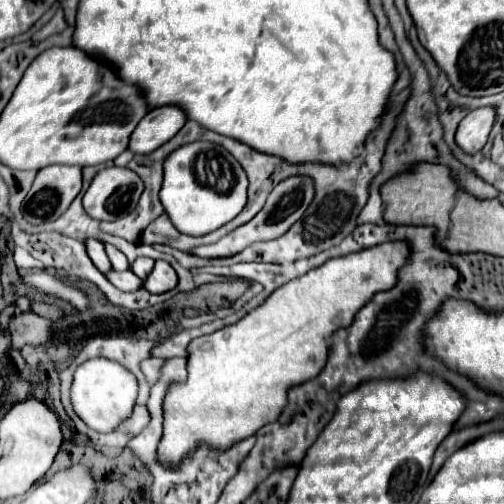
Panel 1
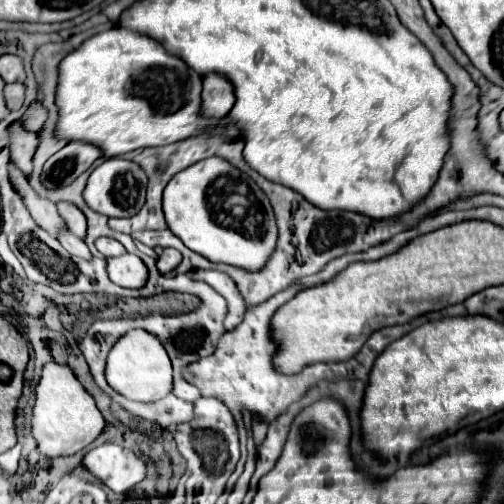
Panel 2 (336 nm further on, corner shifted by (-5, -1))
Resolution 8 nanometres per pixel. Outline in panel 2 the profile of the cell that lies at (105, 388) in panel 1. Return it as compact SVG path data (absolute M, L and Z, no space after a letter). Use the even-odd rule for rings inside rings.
M128 330L112 346L106 364L106 380L122 396L138 402L156 402L172 390L172 364L162 342L146 330Z

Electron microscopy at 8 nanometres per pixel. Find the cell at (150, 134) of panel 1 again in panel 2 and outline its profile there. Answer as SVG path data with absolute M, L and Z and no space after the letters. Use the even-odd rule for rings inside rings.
M216 72L206 74L202 100L204 100L202 102L202 114L204 116L214 116L214 118L226 116L236 102L234 86L222 74L216 74Z

